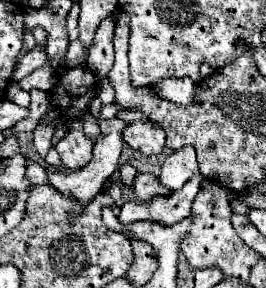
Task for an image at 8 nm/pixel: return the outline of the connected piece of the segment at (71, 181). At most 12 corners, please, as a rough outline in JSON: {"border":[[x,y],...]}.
{"border":[[98,118],[101,134],[91,162],[77,172],[47,172],[59,192],[89,202],[119,168],[123,130],[129,122]]}

